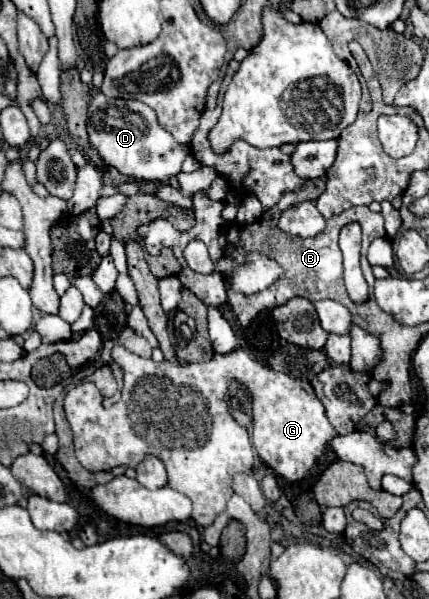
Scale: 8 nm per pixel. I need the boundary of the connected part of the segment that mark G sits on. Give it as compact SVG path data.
M121 346L113 348L113 358L125 370L125 386L121 400L111 408L103 408L103 397L91 382L81 382L73 386L65 396L65 414L75 436L75 454L77 460L91 472L113 470L115 466L135 468L147 454L163 460L169 486L183 492L193 502L193 514L197 526L207 528L213 524L215 516L221 514L235 494L231 488L233 476L239 472L249 472L253 468L253 448L249 442L247 428L237 424L230 413L227 399L229 380L245 382L253 394L253 446L262 462L271 466L287 482L303 480L313 468L315 460L323 454L329 438L335 438L337 432L325 416L325 408L315 396L307 380L291 378L285 372L277 372L269 366L257 362L246 350L233 350L231 354L217 354L209 362L201 364L177 364L177 362L155 362L151 358L141 358L127 352Z

